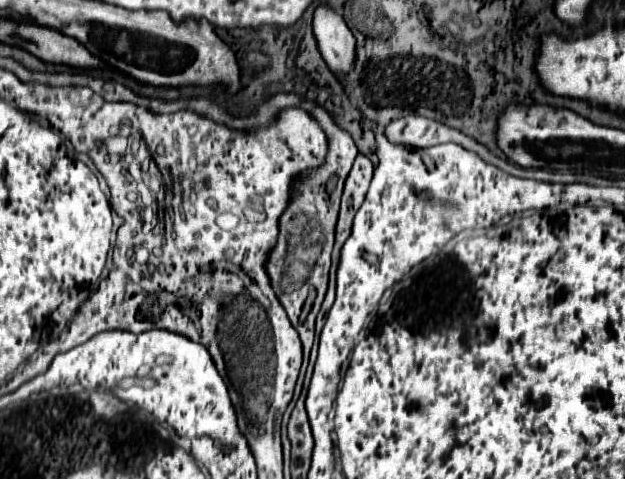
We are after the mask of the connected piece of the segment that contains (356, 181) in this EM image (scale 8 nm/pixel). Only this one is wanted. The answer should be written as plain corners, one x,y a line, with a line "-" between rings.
364,154
356,156
356,162
346,178
346,186
344,186
344,194
342,194
342,204
340,204
340,218
338,218
338,226
336,226
336,244
334,244
334,268
338,264
340,258
340,248
344,244
344,240
350,236
350,228
352,228
352,218
354,212
360,208
366,188
370,184
370,178
373,176
373,165

